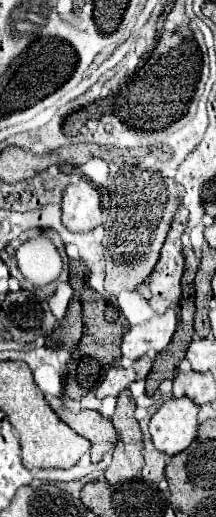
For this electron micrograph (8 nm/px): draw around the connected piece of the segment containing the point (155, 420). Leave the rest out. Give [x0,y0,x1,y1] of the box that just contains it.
[150,398,198,456]

